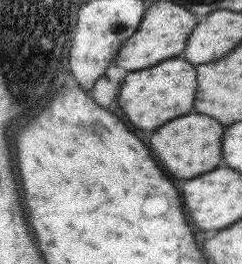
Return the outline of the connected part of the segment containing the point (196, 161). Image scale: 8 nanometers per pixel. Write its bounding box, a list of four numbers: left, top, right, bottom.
[151,114,225,178]

